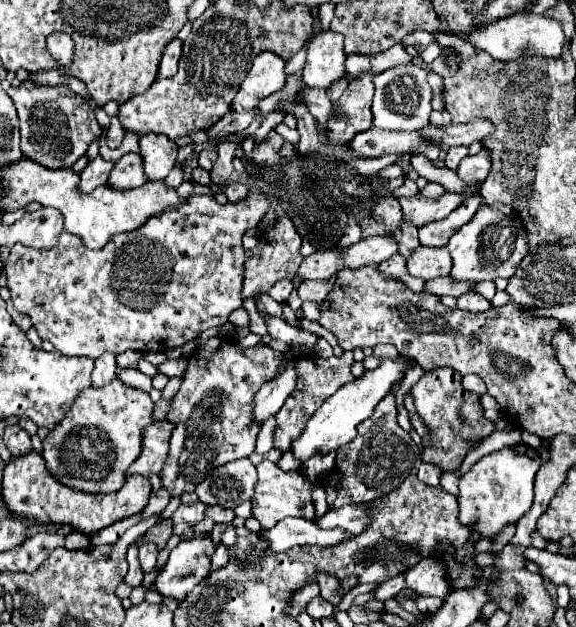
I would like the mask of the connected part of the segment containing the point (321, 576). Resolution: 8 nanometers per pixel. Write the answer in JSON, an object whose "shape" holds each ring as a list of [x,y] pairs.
{"shape":[[[325,572],[317,573],[316,581],[320,588],[320,595],[334,606],[339,604],[346,594],[339,591],[339,581]]]}

